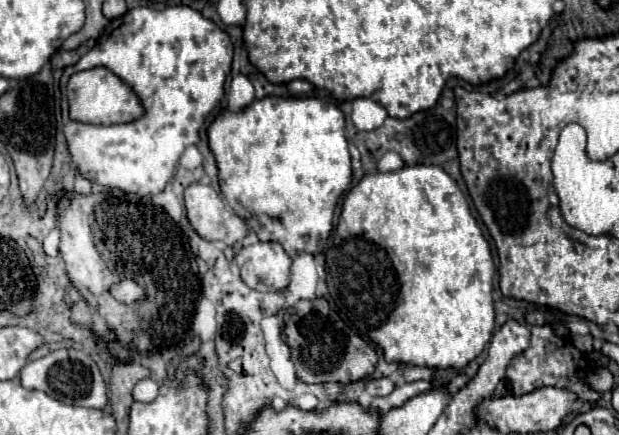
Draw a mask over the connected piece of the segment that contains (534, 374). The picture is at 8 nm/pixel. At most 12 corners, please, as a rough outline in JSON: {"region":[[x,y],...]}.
{"region":[[531,327],[531,345],[507,367],[513,395],[559,387],[579,401],[601,393],[587,383],[585,355]]}

